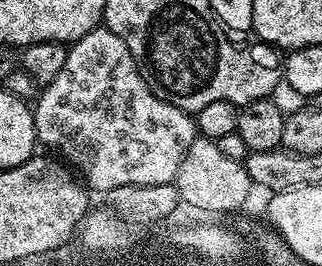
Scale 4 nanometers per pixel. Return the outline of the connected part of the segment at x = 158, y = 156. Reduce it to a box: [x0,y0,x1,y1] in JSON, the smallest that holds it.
[32,25,195,193]

